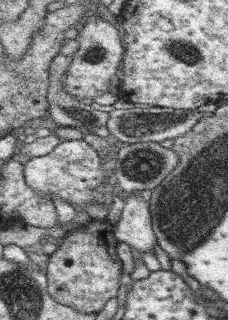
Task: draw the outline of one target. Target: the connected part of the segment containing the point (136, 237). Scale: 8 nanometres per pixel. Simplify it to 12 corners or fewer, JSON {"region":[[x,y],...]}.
{"region":[[128,198],[115,235],[153,253],[158,240],[150,201]]}

